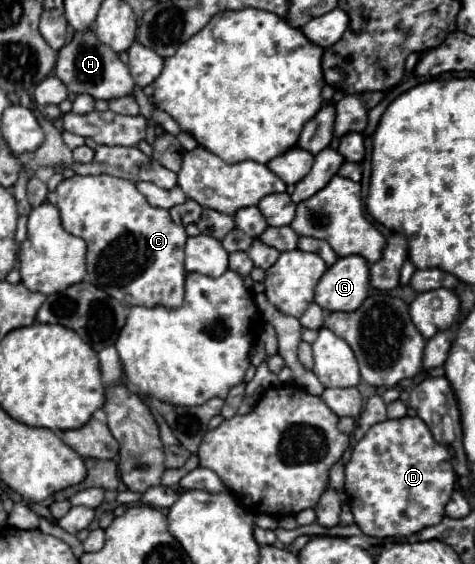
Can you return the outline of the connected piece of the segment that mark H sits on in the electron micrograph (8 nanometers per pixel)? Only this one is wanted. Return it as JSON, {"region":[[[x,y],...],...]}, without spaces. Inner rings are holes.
{"region":[[[93,29],[85,33],[75,33],[73,41],[59,51],[55,75],[65,83],[69,93],[75,93],[75,95],[87,93],[93,99],[111,101],[111,99],[121,99],[121,97],[133,97],[133,89],[135,89],[135,83],[129,75],[127,65],[123,65],[117,53],[111,51],[105,43],[101,43],[95,37]]]}

